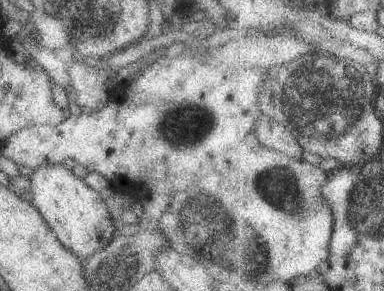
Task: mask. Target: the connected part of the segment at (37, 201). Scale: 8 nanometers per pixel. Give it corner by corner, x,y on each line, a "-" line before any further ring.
63,164
35,167
31,171
29,180
30,203
39,211
41,218
55,233
57,240
78,258
101,250
117,233
118,225
107,213
99,193

